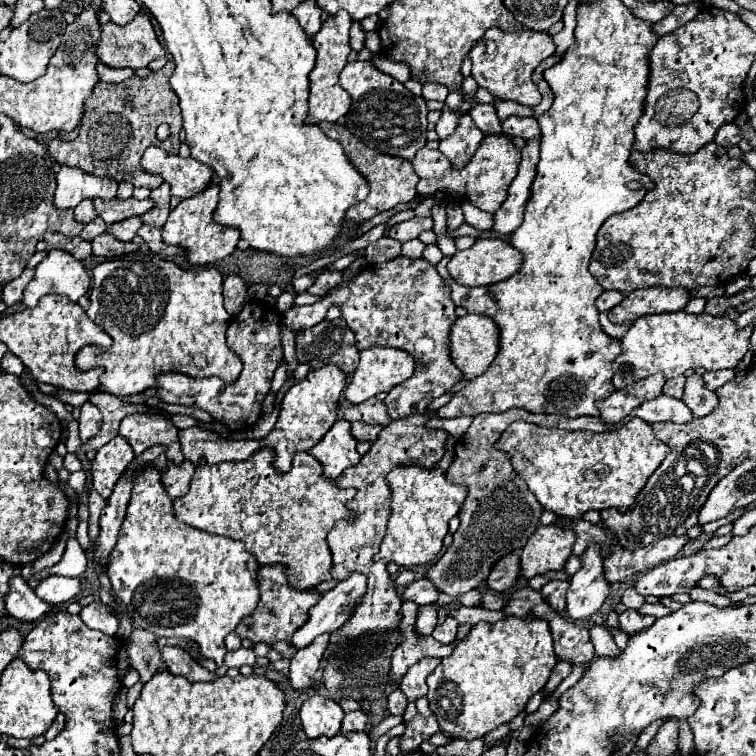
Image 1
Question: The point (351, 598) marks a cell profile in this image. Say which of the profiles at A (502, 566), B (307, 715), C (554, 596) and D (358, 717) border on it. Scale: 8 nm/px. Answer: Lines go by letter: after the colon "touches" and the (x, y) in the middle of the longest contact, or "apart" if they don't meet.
A: apart
B: apart
C: apart
D: apart

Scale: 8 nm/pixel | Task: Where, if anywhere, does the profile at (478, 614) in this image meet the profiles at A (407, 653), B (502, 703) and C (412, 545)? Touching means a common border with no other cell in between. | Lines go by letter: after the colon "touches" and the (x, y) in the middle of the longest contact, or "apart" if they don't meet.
A: touches (466, 623)
B: touches (490, 623)
C: apart

